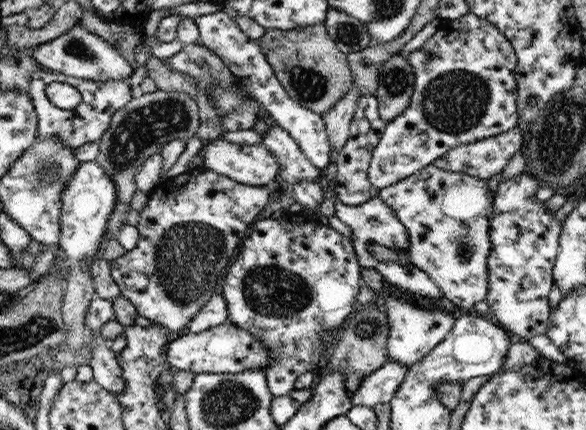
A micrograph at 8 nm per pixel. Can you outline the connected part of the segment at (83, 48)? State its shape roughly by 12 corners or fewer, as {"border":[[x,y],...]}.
{"border":[[81,23],[43,41],[44,70],[93,82],[135,73],[118,48]]}

